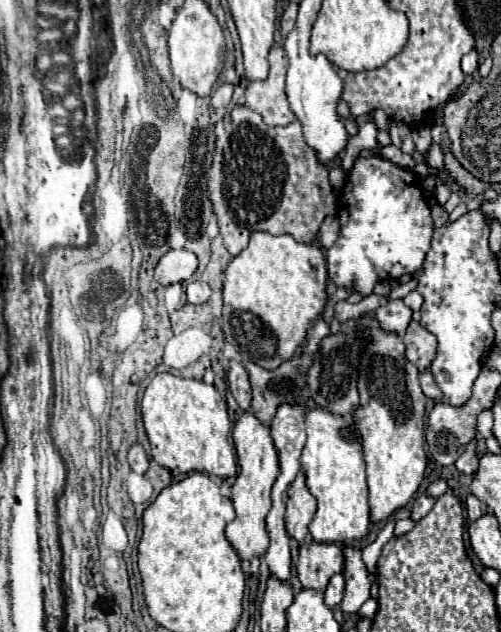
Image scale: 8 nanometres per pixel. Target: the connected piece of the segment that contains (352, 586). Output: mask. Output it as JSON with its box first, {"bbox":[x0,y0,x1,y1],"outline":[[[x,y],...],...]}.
{"bbox":[340,547,370,615],"outline":[[[344,547],[344,557],[346,557],[346,569],[344,569],[346,595],[340,607],[344,613],[356,615],[360,607],[370,599],[370,579],[362,563],[362,553],[358,549]]]}

